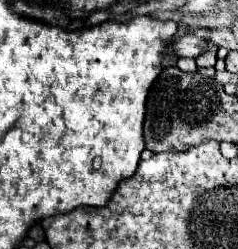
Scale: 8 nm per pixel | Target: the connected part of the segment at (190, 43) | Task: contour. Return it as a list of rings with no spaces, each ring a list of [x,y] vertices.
[[[186,33],[186,35],[182,35],[182,37],[176,39],[174,51],[176,51],[178,57],[194,57],[196,59],[200,53],[206,51],[208,45],[214,45],[214,43],[208,41],[208,39],[204,39],[204,37],[198,37],[194,33]]]

